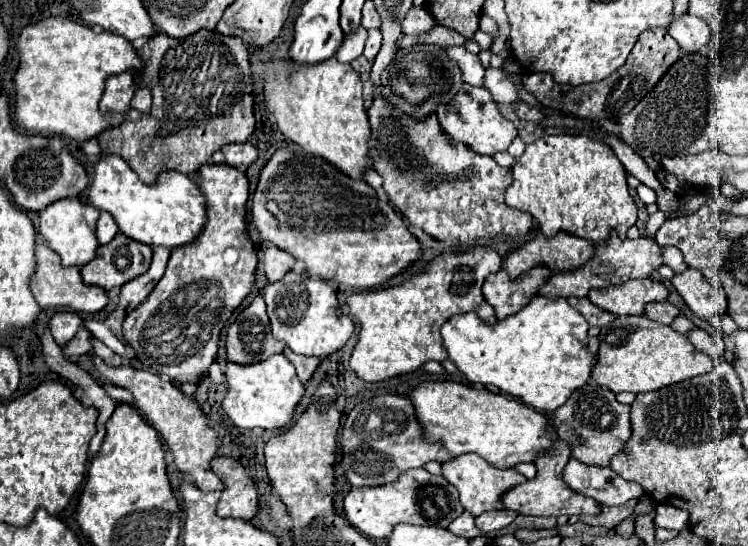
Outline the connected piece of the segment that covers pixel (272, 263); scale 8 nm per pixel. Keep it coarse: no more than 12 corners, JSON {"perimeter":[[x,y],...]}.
{"perimeter":[[272,246],[264,254],[268,282],[278,282],[296,264],[288,252]]}

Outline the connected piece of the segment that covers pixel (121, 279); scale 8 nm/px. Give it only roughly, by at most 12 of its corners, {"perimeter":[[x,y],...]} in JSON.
{"perimeter":[[118,232],[80,268],[112,290],[148,270],[150,246]]}

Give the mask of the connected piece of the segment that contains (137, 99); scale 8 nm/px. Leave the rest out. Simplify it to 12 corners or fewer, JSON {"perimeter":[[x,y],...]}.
{"perimeter":[[136,88],[130,106],[150,114],[150,88]]}

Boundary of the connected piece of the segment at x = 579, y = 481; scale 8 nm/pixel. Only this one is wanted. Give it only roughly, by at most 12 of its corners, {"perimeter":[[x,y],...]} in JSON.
{"perimeter":[[566,464],[572,490],[604,506],[644,496],[636,482],[624,482],[612,468]]}

